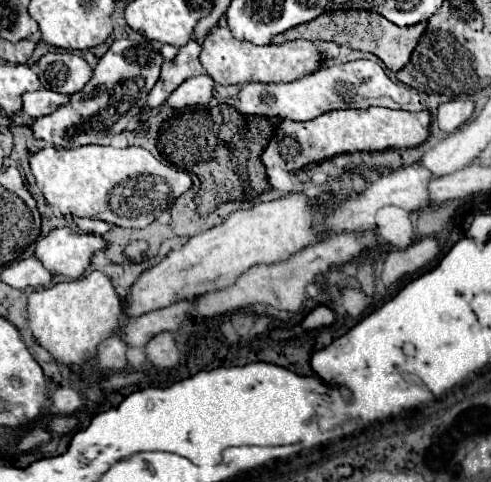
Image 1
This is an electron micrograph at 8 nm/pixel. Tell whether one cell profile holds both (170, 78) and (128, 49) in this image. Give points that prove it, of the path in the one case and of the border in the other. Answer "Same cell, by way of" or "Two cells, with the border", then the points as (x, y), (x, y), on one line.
Two cells, with the border (134, 121), (147, 100), (149, 91), (153, 89), (155, 83), (159, 80), (164, 60)

